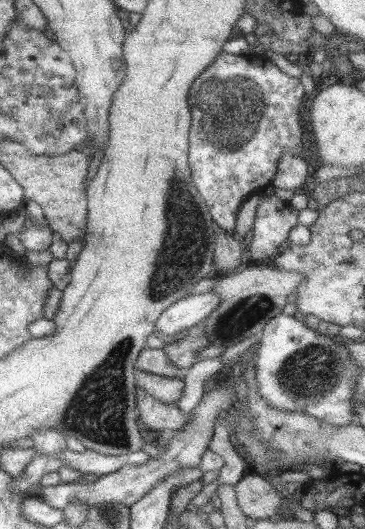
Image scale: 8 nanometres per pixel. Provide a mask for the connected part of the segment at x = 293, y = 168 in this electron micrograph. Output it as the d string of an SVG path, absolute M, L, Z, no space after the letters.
M285 150L279 156L277 163L270 185L277 189L299 191L307 173L305 161L291 150Z

